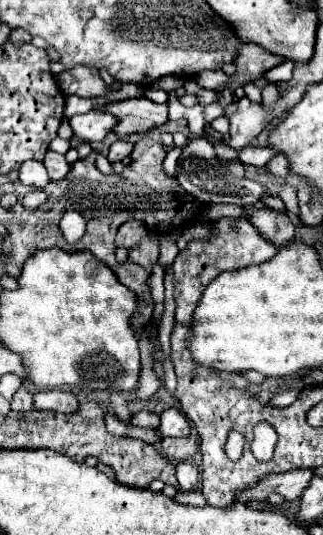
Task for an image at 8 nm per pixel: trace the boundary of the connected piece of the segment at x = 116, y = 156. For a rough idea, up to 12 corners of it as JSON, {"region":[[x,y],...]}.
{"region":[[116,141],[108,151],[108,161],[116,163],[130,155],[132,143]]}

